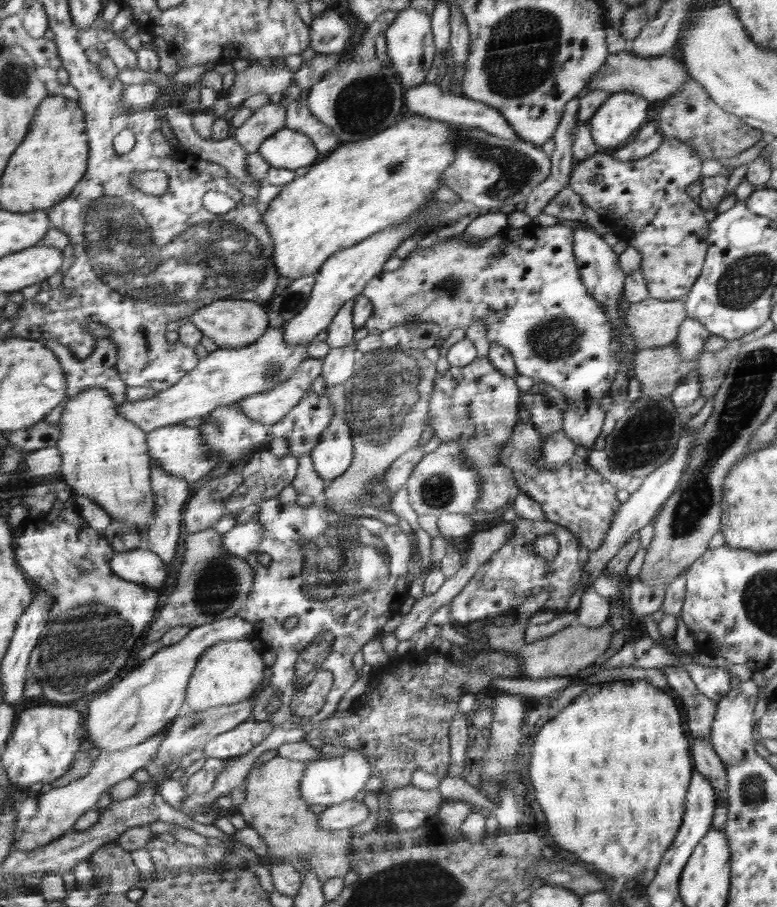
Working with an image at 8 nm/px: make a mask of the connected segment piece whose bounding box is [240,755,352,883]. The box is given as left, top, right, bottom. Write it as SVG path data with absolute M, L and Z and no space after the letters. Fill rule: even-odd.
M280 755L252 769L240 812L244 813L248 827L256 830L266 843L272 866L288 863L299 873L314 872L322 883L332 877L344 879L351 871L347 858L352 834L348 828L324 830L320 826L320 816L309 809L310 804L301 793L304 769L306 763Z

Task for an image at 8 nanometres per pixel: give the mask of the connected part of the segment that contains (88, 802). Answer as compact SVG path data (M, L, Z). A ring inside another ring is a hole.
M170 728L160 732L159 735L146 742L138 744L138 746L132 746L126 748L126 750L120 750L120 752L104 752L99 756L96 761L96 767L92 769L90 774L70 783L70 785L50 789L44 794L40 793L38 796L39 809L30 819L28 827L23 830L20 840L15 844L15 850L20 850L20 852L28 852L30 850L32 852L32 850L40 849L40 846L46 847L46 844L49 845L72 831L78 820L88 810L97 806L99 799L102 798L104 793L108 793L112 786L116 786L122 780L133 778L133 775L140 768L144 768L148 762L152 763L156 760L156 755L160 754L160 747L162 747L168 731L170 731Z

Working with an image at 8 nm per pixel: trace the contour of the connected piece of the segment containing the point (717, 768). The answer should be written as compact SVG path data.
M704 737L702 739L694 738L694 744L692 756L695 758L696 771L703 773L714 785L719 803L726 803L726 806L729 806L727 770L716 754L713 744Z

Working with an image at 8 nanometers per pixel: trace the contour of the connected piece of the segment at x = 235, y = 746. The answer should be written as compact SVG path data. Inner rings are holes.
M249 718L244 724L212 738L204 748L206 757L230 759L248 754L252 748L260 746L274 730L275 725L271 722Z

